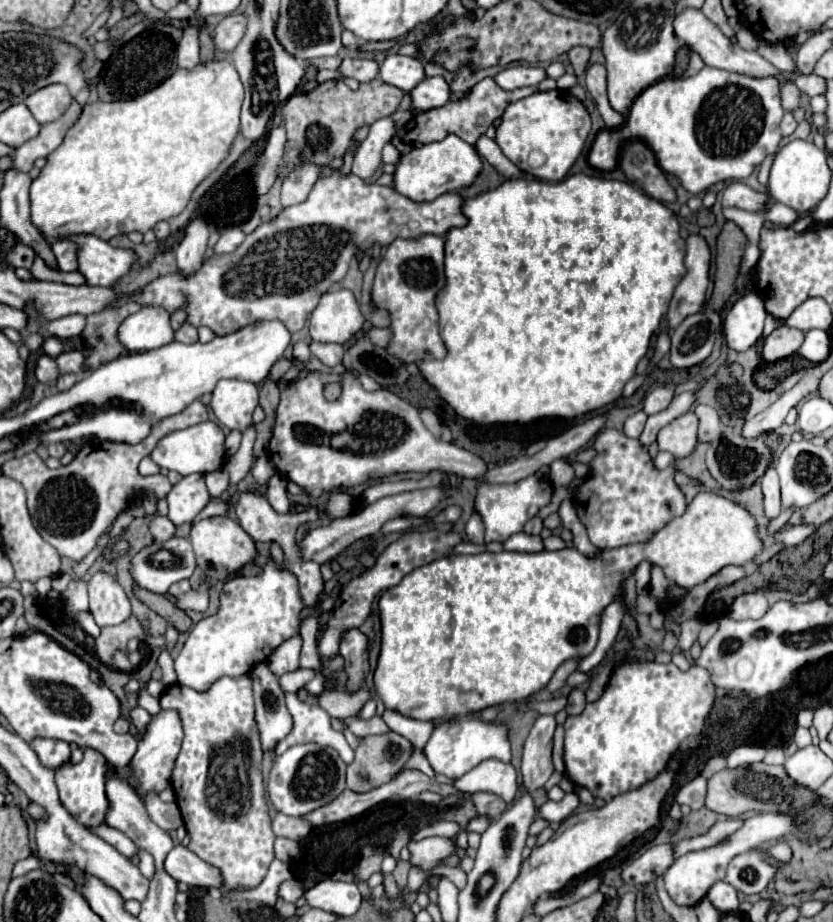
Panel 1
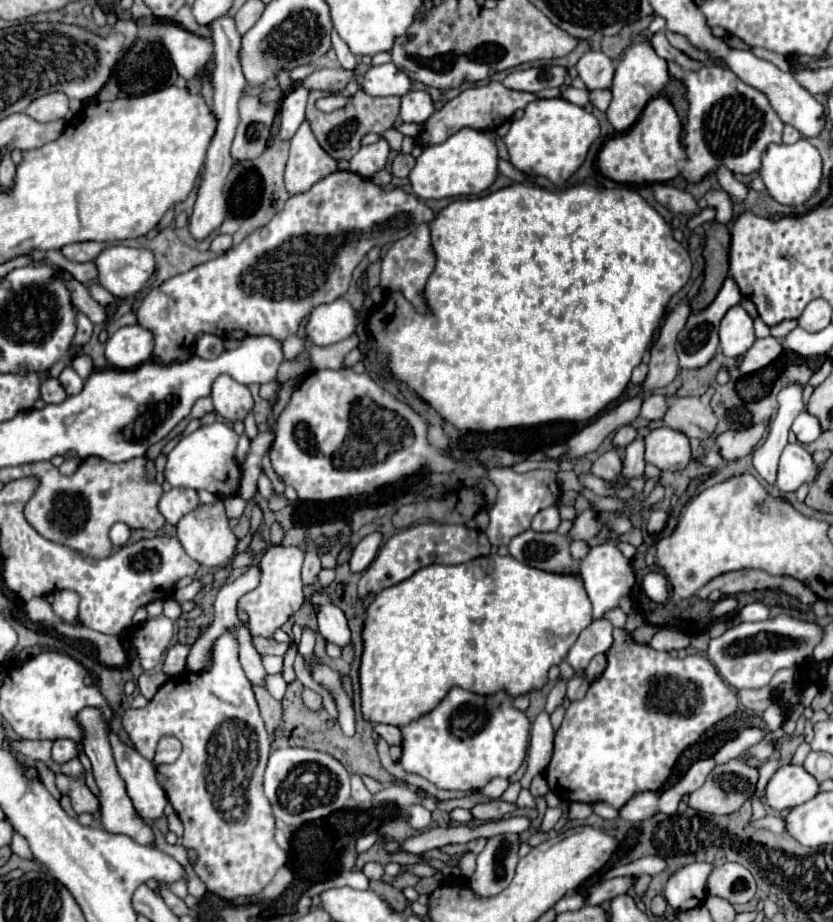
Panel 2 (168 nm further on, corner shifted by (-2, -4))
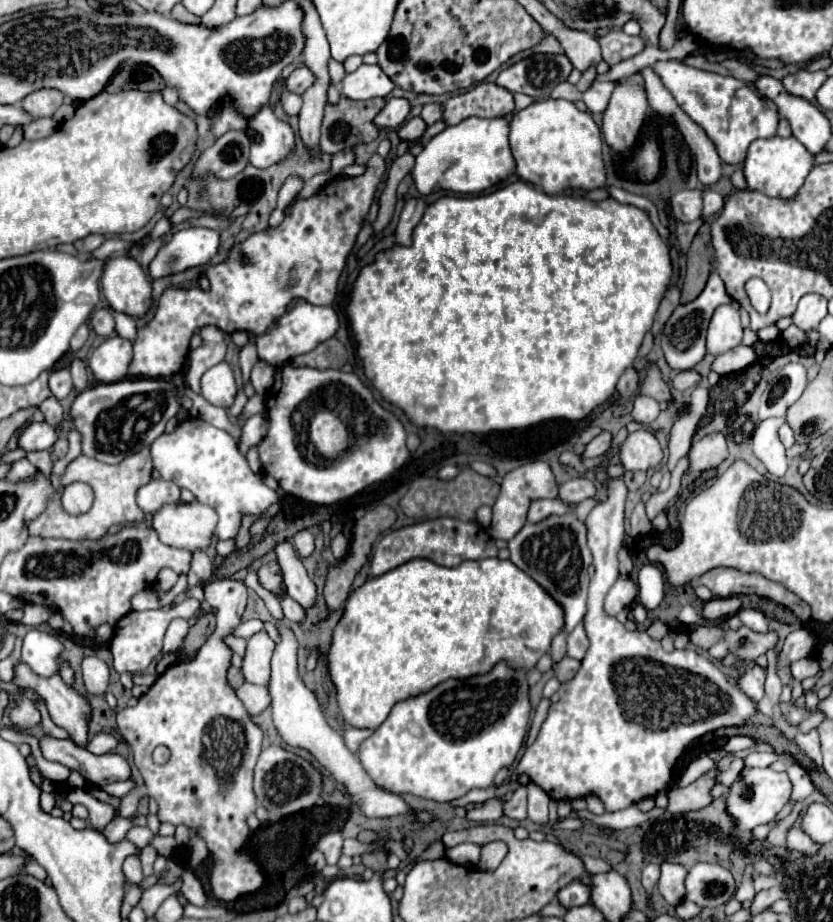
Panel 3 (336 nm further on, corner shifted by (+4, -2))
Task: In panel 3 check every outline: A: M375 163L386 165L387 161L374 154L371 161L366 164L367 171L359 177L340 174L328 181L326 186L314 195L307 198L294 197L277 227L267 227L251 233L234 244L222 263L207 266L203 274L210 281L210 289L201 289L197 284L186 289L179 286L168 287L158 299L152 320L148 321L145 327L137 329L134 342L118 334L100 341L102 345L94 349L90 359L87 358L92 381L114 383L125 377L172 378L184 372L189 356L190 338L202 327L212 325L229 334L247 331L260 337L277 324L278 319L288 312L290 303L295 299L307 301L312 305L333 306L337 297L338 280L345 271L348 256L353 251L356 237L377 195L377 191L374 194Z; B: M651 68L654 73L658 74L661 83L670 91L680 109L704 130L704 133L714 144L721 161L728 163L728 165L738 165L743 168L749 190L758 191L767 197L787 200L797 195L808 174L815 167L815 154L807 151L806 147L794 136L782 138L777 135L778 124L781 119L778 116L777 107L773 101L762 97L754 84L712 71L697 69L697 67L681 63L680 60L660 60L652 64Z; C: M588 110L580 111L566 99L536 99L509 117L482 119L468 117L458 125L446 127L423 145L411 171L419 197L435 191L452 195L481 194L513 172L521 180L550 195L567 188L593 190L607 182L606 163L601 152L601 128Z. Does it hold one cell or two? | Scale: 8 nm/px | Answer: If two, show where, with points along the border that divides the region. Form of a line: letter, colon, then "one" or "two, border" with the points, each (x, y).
A: two, border (133, 342), (131, 361), (128, 368), (130, 376)
B: two, border (776, 135), (757, 138), (747, 148), (742, 166)
C: two, border (508, 119), (508, 146), (513, 157), (514, 172)

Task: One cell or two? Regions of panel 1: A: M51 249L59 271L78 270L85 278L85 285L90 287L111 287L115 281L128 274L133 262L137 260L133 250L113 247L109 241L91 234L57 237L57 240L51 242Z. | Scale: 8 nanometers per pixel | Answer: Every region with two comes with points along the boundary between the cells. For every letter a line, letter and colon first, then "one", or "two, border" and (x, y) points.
A: two, border (57, 240), (67, 239), (75, 244), (77, 247), (77, 269)

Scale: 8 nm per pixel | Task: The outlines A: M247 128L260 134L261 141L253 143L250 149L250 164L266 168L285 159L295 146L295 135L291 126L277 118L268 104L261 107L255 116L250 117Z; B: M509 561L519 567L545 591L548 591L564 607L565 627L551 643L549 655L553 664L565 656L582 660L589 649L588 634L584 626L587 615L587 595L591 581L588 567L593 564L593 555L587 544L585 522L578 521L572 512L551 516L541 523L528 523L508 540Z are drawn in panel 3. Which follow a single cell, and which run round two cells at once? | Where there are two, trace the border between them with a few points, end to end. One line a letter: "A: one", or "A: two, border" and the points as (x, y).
A: one
B: two, border (582, 622), (566, 636), (567, 655)

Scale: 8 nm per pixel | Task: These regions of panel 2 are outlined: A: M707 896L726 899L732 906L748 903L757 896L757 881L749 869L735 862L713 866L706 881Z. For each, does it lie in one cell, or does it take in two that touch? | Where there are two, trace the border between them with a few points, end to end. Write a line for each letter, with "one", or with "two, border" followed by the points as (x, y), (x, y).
A: one

